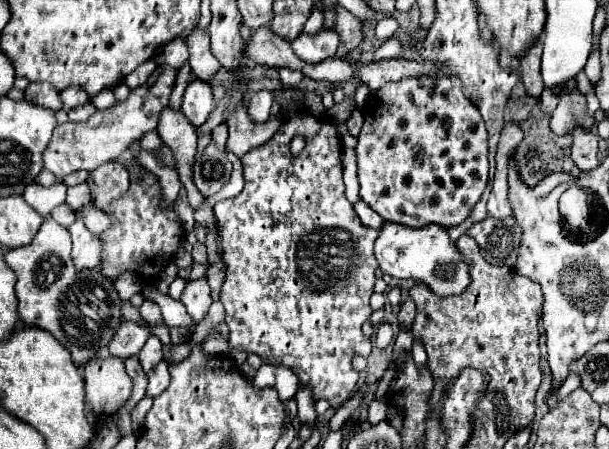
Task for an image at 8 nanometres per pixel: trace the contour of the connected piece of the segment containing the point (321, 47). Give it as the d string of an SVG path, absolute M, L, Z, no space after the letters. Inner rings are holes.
M322 30L314 36L310 34L300 34L294 42L292 42L292 50L294 54L304 60L304 62L310 62L314 66L314 62L322 62L330 56L336 54L336 48L340 44L340 38L336 32L332 30Z

